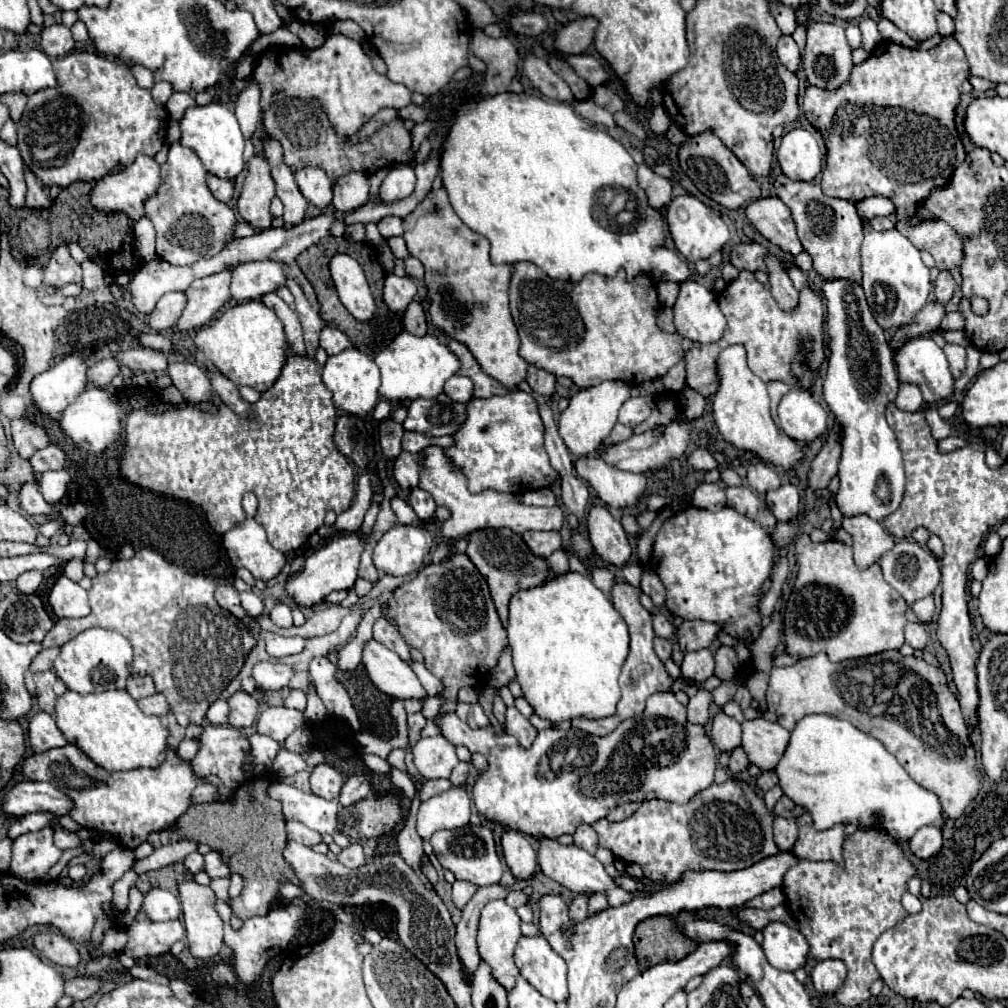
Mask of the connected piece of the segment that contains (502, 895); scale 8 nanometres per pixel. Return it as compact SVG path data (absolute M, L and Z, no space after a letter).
M500 883L486 885L486 887L480 887L476 895L468 901L468 905L462 909L462 919L456 925L456 951L460 955L462 971L468 983L472 983L472 975L480 963L480 955L476 947L480 909L492 899L506 899L506 895L508 895L508 887L502 887Z

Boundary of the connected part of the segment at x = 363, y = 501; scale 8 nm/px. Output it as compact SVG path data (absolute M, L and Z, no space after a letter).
M368 473L360 475L358 479L358 491L356 491L356 499L354 503L350 505L350 509L346 509L344 513L338 515L336 523L332 527L320 527L318 529L318 535L320 537L332 536L334 531L344 531L344 533L356 533L360 531L362 527L362 521L364 521L364 515L370 507L370 501L372 501L372 487L370 487L370 477Z

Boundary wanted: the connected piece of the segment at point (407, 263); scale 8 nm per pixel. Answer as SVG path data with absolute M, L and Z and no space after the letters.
M406 257L404 259L404 269L406 269L406 275L410 275L410 277L416 277L416 279L424 277L424 267L416 257Z

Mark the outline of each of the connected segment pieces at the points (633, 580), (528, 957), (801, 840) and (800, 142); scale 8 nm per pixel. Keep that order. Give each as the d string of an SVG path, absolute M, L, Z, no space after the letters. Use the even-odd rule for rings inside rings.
M624 565L620 569L616 569L614 573L614 579L616 581L622 581L622 583L628 583L632 587L638 587L640 585L640 577L642 577L642 567L640 565Z
M522 935L514 949L514 963L520 975L544 997L556 1003L568 997L566 963L542 935Z
M808 813L796 819L800 835L792 849L798 859L808 861L836 861L842 863L842 843L844 843L844 825L830 827L828 831L816 831L812 817Z
M802 127L784 133L778 149L778 163L786 177L812 181L822 169L822 155L814 135Z

